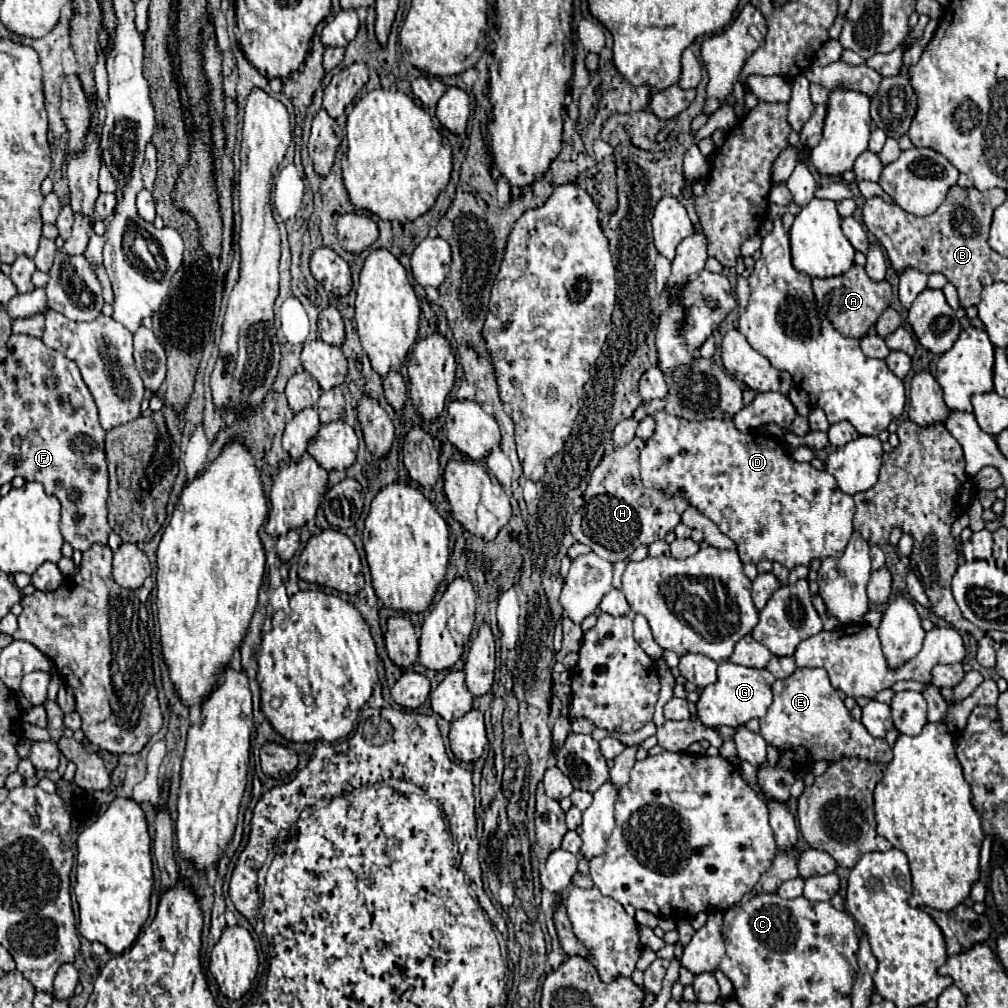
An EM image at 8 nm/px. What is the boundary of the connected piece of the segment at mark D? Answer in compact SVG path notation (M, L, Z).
M658 412L654 416L658 420L658 430L654 432L654 436L648 440L648 446L646 450L642 450L638 462L640 462L640 474L642 474L642 482L644 486L658 486L662 488L664 492L668 494L676 494L678 490L682 490L682 494L688 498L688 502L692 506L696 506L700 512L704 512L718 528L720 532L724 534L726 530L726 536L730 540L734 540L736 544L736 550L742 558L742 562L750 562L750 564L758 564L760 560L770 560L770 562L780 562L782 566L786 566L788 570L794 568L794 566L808 566L814 558L818 560L824 560L828 556L832 558L840 558L844 554L844 548L850 540L850 534L852 534L852 516L854 516L854 500L848 496L848 494L842 494L834 482L834 478L822 470L816 470L812 468L810 464L800 464L796 462L784 448L780 448L780 444L770 438L768 434L756 434L756 432L750 432L750 434L744 434L744 432L738 432L734 428L734 422L722 422L722 420L702 420L702 422L688 422L684 418L674 418L666 412Z

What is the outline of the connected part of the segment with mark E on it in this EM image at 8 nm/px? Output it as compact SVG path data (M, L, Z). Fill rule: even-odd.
M796 668L792 676L776 680L772 692L774 702L768 708L768 714L760 718L760 736L768 746L774 746L780 752L778 768L796 772L808 764L822 760L834 764L842 758L860 758L884 766L890 764L890 744L884 738L870 736L864 724L852 718L824 668Z

